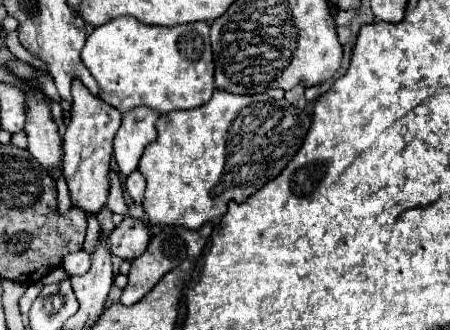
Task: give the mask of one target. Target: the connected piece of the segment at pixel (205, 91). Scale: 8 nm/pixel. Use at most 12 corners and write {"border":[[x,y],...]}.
{"border":[[119,16],[81,58],[121,114],[203,106],[207,22]]}

